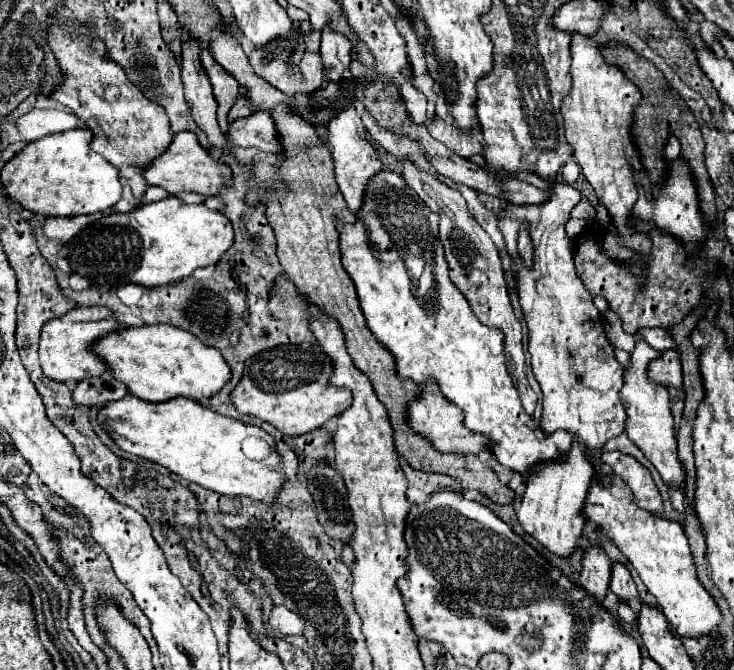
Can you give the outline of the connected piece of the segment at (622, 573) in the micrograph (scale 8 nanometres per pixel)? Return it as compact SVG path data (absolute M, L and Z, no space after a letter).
M613 562L613 570L611 570L611 586L609 590L619 598L619 600L629 600L631 596L637 596L637 588L635 582L627 570L625 564L621 562Z

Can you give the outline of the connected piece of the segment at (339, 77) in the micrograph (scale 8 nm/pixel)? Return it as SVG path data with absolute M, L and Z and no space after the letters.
M325 28L325 32L321 34L321 60L325 80L341 84L351 68L349 40L345 40L345 36L341 36L339 32L329 32L329 28Z

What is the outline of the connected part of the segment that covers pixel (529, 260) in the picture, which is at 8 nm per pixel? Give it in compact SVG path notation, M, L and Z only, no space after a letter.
M521 228L521 232L519 232L519 254L525 260L525 264L533 264L531 240L529 240L529 234L527 234L527 228Z

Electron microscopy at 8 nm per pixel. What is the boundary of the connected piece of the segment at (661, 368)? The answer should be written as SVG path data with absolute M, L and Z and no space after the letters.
M665 350L659 358L649 362L647 376L655 384L681 388L681 362L677 350Z

